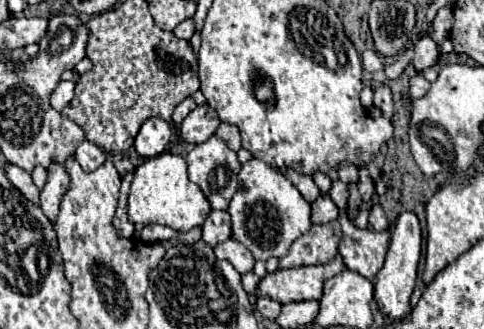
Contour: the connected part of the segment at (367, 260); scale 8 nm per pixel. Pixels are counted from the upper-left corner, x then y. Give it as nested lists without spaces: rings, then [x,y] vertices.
[[[340,209],[338,221],[344,233],[338,251],[346,267],[366,279],[374,279],[382,269],[386,253],[390,249],[390,231],[386,229],[382,233],[374,233],[370,229],[356,229],[348,219],[346,209]]]

